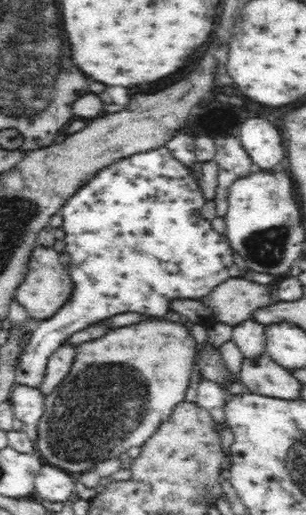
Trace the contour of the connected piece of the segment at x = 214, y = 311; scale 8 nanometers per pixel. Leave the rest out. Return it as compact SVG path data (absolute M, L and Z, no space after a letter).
M243 276L225 280L201 299L201 303L211 307L211 315L217 322L232 327L251 319L253 311L275 302L265 284L249 281Z

